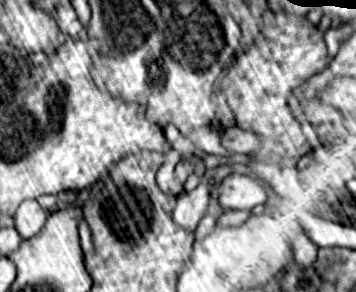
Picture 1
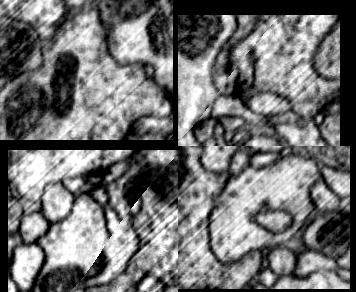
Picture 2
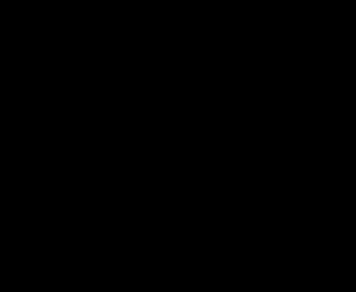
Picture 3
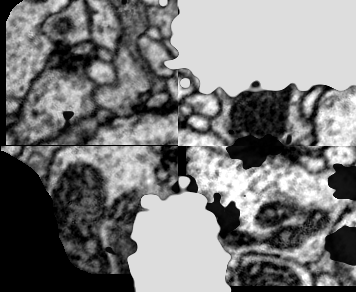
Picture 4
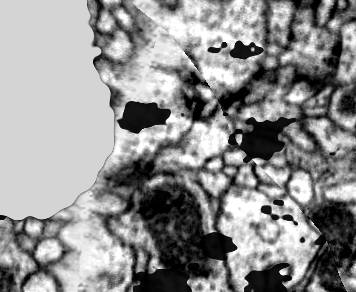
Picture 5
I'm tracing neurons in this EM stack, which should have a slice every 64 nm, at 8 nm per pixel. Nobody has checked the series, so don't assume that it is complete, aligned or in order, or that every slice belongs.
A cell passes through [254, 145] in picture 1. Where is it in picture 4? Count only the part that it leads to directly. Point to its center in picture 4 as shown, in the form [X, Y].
[101, 72]

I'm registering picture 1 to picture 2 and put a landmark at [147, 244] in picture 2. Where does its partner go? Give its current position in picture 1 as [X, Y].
[100, 287]

